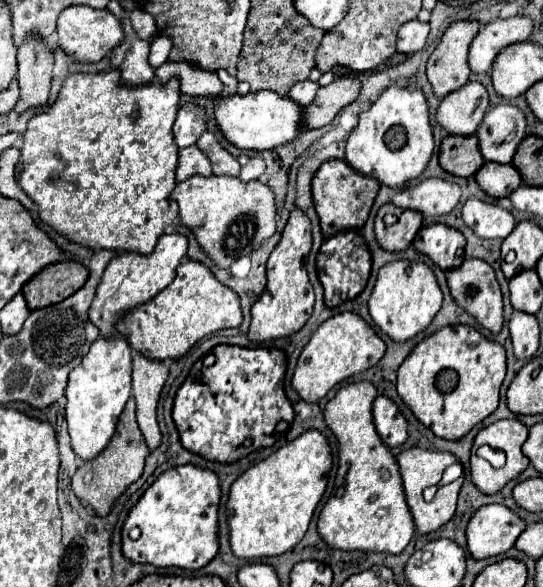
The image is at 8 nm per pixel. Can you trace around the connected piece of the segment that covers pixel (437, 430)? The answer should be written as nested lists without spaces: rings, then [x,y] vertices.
[[[446,326],[422,340],[398,370],[398,396],[438,438],[460,440],[498,408],[506,352],[470,326]]]

